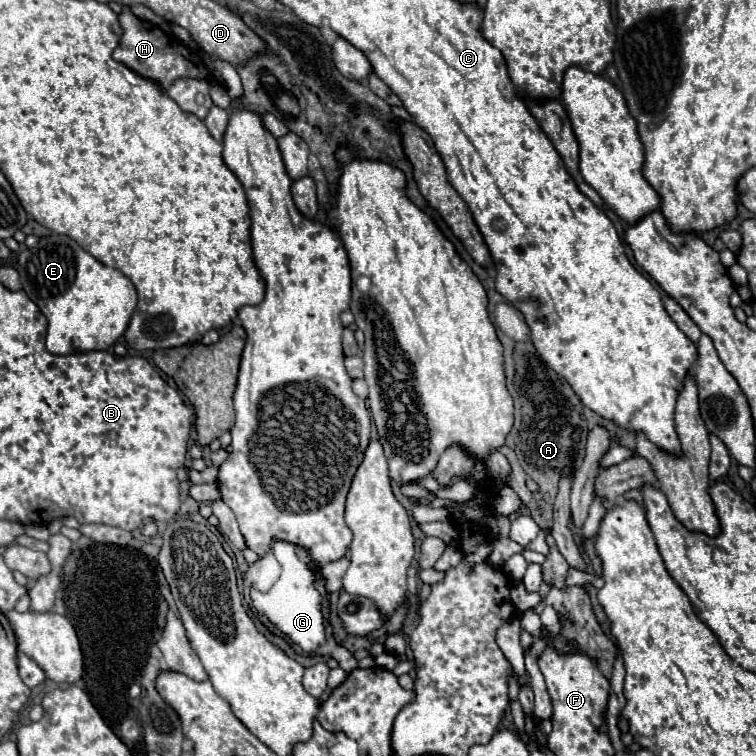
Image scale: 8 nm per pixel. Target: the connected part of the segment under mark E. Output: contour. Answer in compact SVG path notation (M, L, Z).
M50 234L38 240L34 248L18 254L18 272L22 290L36 302L48 320L46 350L50 354L74 354L86 350L106 350L128 328L136 310L136 288L118 270L102 266L76 240Z

